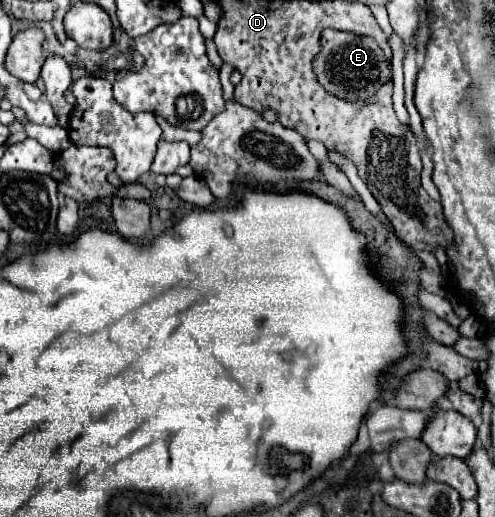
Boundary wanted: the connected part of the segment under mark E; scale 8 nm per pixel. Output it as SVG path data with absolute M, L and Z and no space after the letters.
M324 29L322 33L322 51L314 59L314 71L328 93L348 101L370 99L390 77L390 69L384 63L384 53L374 39L334 29Z

